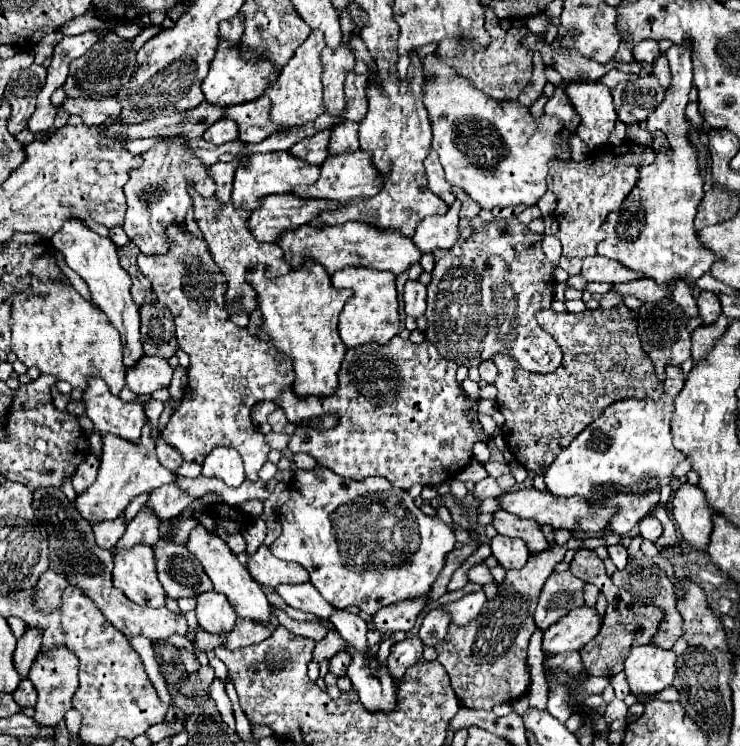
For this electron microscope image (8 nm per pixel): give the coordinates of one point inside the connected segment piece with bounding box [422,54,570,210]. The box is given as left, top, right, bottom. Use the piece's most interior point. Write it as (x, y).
(498, 154)

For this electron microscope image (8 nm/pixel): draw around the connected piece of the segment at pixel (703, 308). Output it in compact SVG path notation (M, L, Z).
M706 290L700 292L700 296L698 296L698 310L700 310L702 324L714 324L718 320L718 316L722 314L718 294L706 292Z

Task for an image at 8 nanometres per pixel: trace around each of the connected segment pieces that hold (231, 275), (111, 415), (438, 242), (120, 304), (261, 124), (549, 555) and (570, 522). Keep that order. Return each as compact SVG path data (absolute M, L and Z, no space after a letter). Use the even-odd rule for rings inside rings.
M196 194L194 196L194 216L204 234L212 260L216 262L220 272L226 276L226 284L228 284L226 310L228 310L228 314L250 314L252 310L256 310L258 304L256 304L256 292L246 282L246 272L258 264L264 264L268 278L286 274L290 270L290 266L282 260L280 246L274 242L270 242L270 244L256 242L246 226L250 210L236 210L232 204L220 204L220 200L216 200L216 198L206 200Z
M92 380L82 396L88 418L100 434L116 434L128 442L138 444L146 424L144 406L140 402L124 402L108 390L104 380Z
M456 200L446 214L424 218L412 236L412 242L420 252L434 252L438 248L450 248L458 238L458 212L460 200Z
M70 218L68 222L64 222L60 232L52 236L52 246L64 254L66 264L78 276L82 276L84 282L88 284L92 302L108 316L110 324L120 332L120 340L124 346L124 366L132 366L140 356L144 356L142 344L140 344L140 330L138 330L140 316L138 316L138 306L132 302L132 296L130 296L132 280L118 262L116 244L110 238L104 238L96 234L94 230L90 230L84 224L84 220Z
M260 96L252 102L244 102L244 104L234 104L224 108L224 116L232 122L236 122L238 126L238 134L240 140L244 142L260 142L266 136L278 132L280 128L272 122L268 122L270 116L270 100L268 96Z
M554 546L552 550L530 556L524 568L508 570L504 582L500 584L498 598L484 604L480 620L472 620L468 628L450 626L446 638L436 644L436 660L446 668L452 690L456 696L466 700L466 706L474 710L492 710L496 704L512 702L528 690L530 676L526 672L526 648L536 628L536 600L544 580L548 580L548 576L554 572L554 566L562 562L566 550L566 546Z
M520 488L514 492L508 492L504 496L498 498L500 508L504 508L506 512L512 512L520 518L532 518L538 524L550 524L554 528L566 528L570 532L600 532L608 526L608 516L612 516L612 508L596 508L592 504L588 504L584 498L580 496L572 496L572 498L564 498L564 496L552 496L550 492L540 492L536 488Z

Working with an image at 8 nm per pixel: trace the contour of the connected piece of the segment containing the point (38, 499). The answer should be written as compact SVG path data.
M34 488L32 490L32 508L34 516L40 522L40 526L48 532L48 548L50 548L50 570L60 572L66 576L70 586L76 586L88 596L96 608L104 614L104 618L122 634L128 638L134 636L146 636L152 642L166 640L172 634L186 636L188 624L184 620L184 614L174 614L168 608L148 608L148 606L136 606L132 600L128 600L118 588L112 584L112 552L104 550L96 544L92 526L76 512L74 504L66 498L66 494L60 488Z

